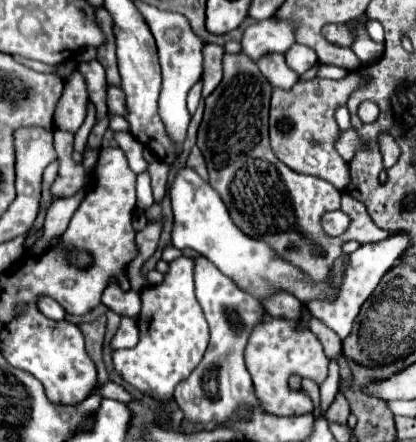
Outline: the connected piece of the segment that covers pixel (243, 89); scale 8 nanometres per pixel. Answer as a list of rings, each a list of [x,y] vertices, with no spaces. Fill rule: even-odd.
[[[224,54],[222,58],[224,76],[222,82],[216,86],[216,90],[206,98],[206,110],[202,124],[198,128],[198,148],[206,160],[208,174],[210,174],[210,186],[220,194],[222,202],[226,204],[232,222],[250,238],[258,238],[262,242],[268,242],[272,250],[284,258],[286,262],[292,262],[296,268],[300,268],[310,282],[324,282],[324,278],[330,274],[336,258],[342,254],[342,242],[346,240],[358,240],[364,242],[378,242],[388,238],[388,232],[380,230],[372,220],[362,202],[352,198],[349,194],[342,193],[341,210],[349,215],[351,222],[348,229],[340,238],[330,238],[320,228],[320,216],[330,210],[340,208],[340,192],[326,184],[322,178],[298,174],[290,170],[286,164],[282,164],[268,144],[268,106],[270,106],[270,94],[272,86],[268,80],[260,74],[256,62],[252,62],[246,54]],[[290,244],[300,244],[302,250],[290,250]]]

